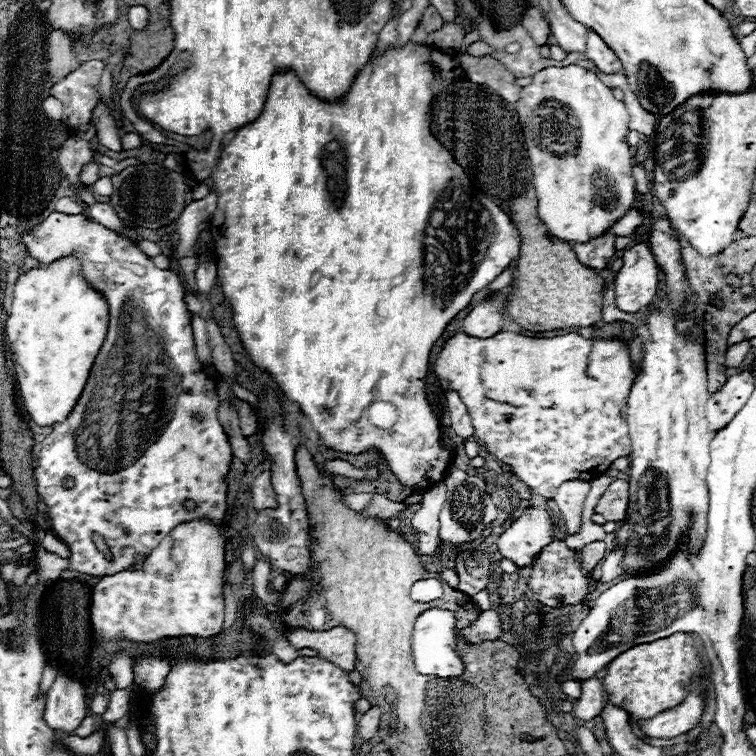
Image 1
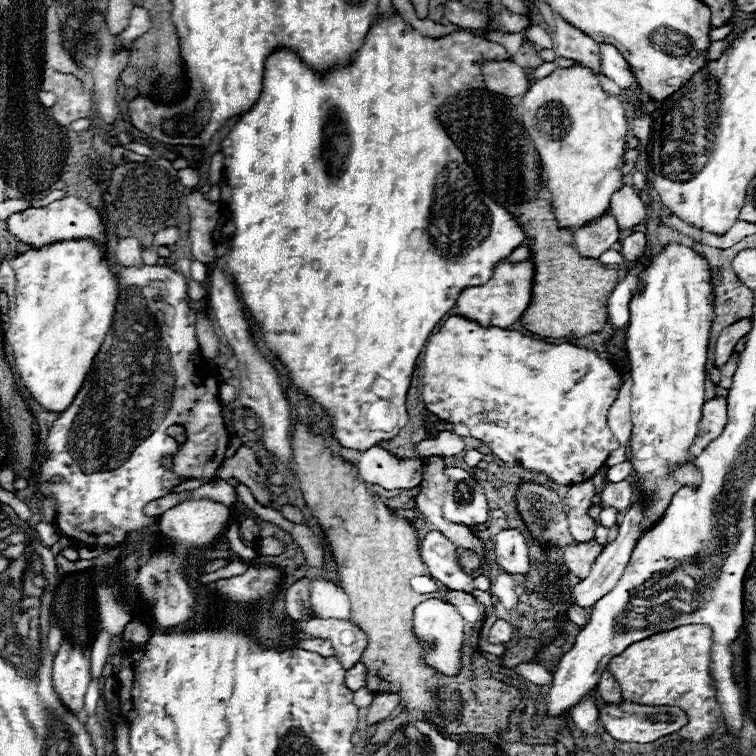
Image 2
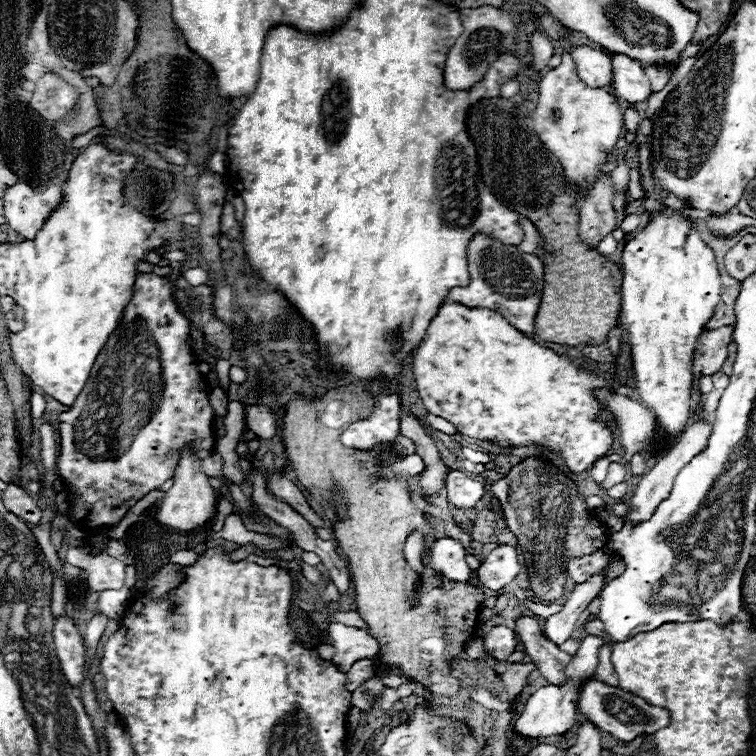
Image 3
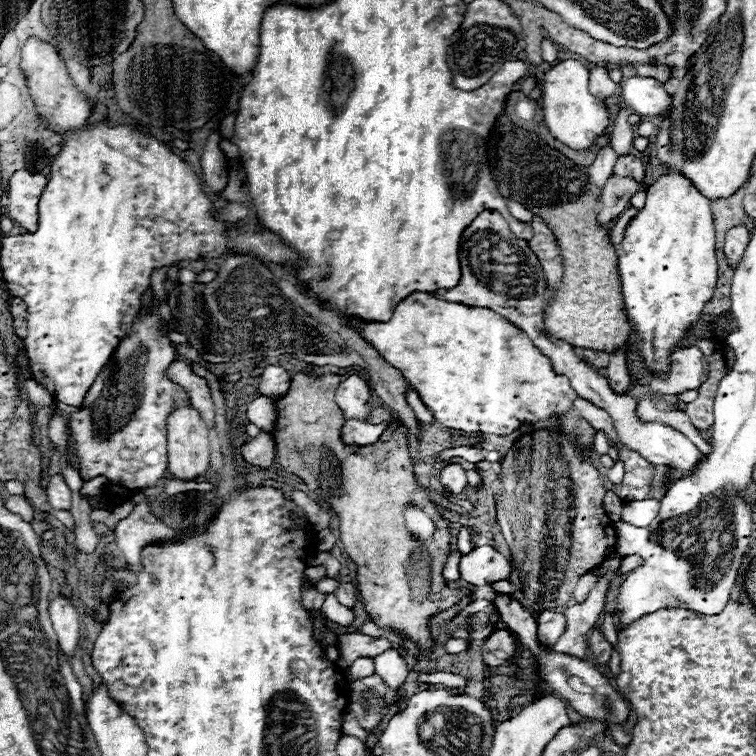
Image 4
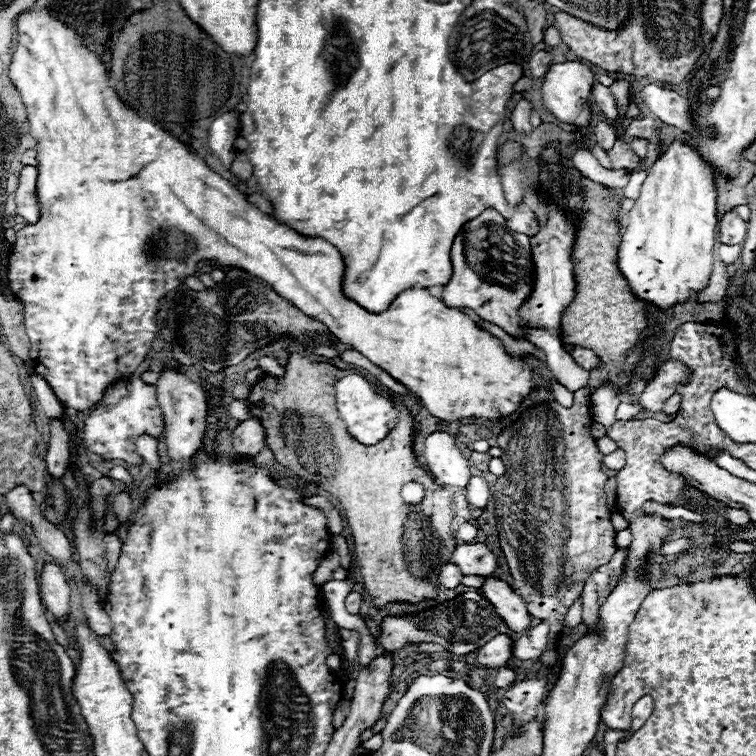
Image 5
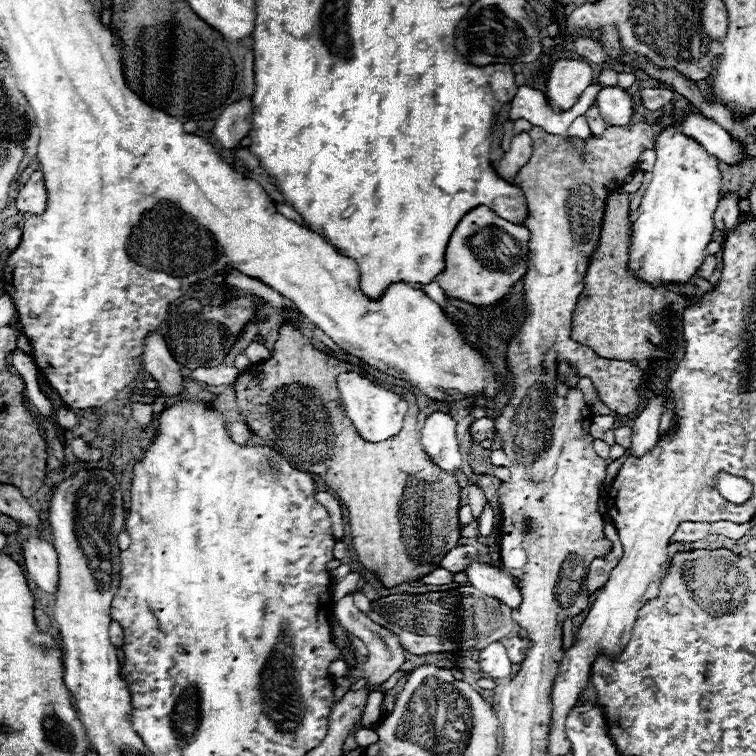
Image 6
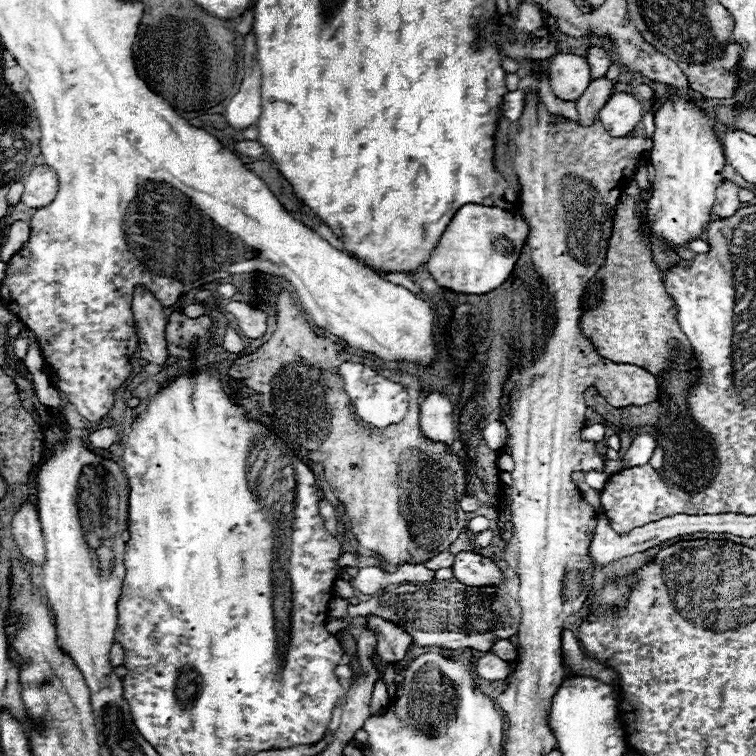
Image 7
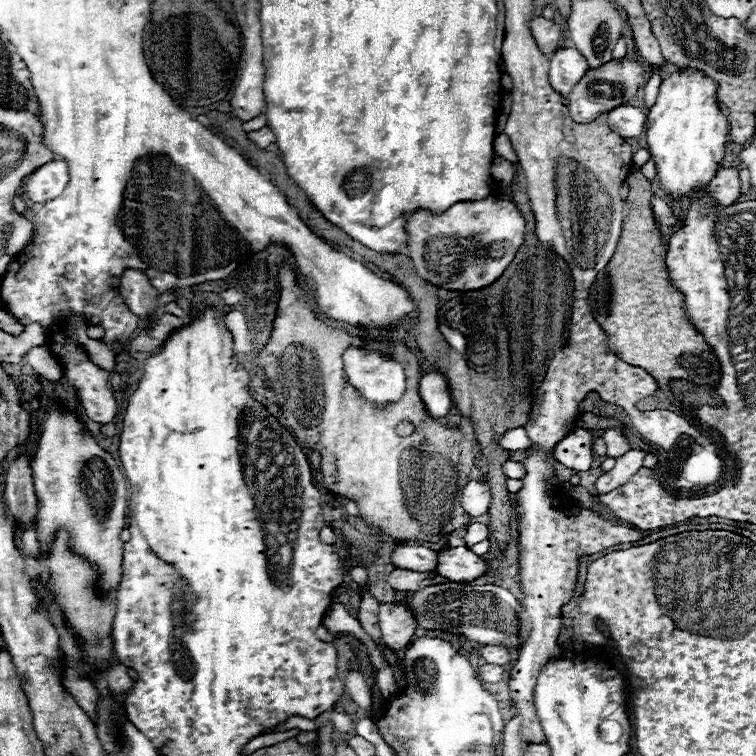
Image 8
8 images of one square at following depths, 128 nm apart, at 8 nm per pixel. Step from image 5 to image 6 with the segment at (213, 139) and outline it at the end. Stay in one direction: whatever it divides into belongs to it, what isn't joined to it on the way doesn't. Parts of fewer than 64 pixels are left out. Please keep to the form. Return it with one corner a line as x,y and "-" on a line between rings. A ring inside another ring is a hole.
243,98
225,108
215,120
214,138
222,148
234,150
238,148
240,140
248,136
252,126
252,99

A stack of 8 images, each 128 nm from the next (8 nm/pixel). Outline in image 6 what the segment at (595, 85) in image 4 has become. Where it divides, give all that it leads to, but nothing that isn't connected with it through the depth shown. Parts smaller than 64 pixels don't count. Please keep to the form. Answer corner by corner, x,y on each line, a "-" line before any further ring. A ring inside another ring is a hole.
602,88
596,98
602,120
608,126
626,126
634,112
634,102
622,88

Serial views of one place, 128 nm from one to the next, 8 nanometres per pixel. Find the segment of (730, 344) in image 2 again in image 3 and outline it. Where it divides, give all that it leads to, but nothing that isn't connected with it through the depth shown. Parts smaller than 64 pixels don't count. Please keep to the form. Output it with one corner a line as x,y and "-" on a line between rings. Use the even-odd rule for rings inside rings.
722,326
712,332
704,332
696,346
694,374
712,376
716,374
728,358
728,344
732,342
734,326

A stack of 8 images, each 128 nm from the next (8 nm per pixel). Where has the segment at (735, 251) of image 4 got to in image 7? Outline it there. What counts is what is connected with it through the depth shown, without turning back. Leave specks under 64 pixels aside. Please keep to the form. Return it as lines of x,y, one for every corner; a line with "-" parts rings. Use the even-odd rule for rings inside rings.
724,182
718,192
716,192
716,200
714,200
714,208
712,212
716,214
716,218
730,218
738,208
738,186
732,182

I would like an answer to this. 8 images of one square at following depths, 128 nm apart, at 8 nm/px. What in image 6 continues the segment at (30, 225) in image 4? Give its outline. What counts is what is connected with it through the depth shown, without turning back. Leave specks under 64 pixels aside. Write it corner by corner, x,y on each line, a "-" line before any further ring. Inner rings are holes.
36,170
30,180
20,188
18,198
16,198
16,208
20,212
28,212
28,214
42,214
46,210
48,204
48,194
44,188
44,178
42,178
42,170

